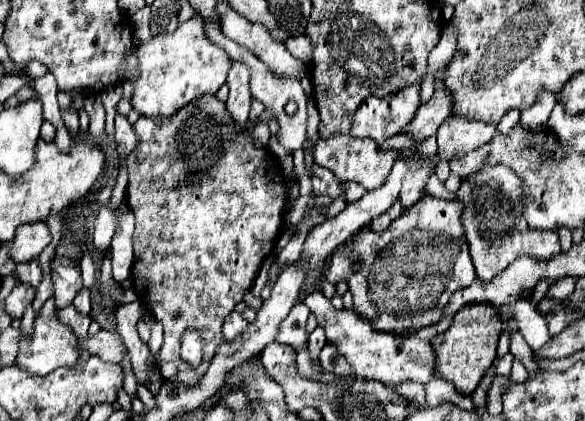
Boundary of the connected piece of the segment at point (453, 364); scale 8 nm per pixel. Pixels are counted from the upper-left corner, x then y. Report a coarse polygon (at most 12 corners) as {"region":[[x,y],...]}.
{"region":[[492,304],[460,308],[430,340],[434,374],[472,394],[496,358]]}

